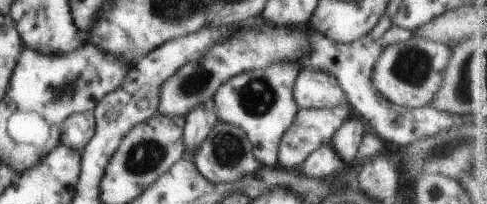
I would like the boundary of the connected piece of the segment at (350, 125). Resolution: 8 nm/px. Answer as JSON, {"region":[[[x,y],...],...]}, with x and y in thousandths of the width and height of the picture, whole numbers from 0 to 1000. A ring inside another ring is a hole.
{"region":[[[725,554],[710,583],[690,657],[682,672],[680,711],[686,740],[698,760],[710,814],[733,794],[735,730],[747,662],[747,627],[739,598],[739,569]]]}

